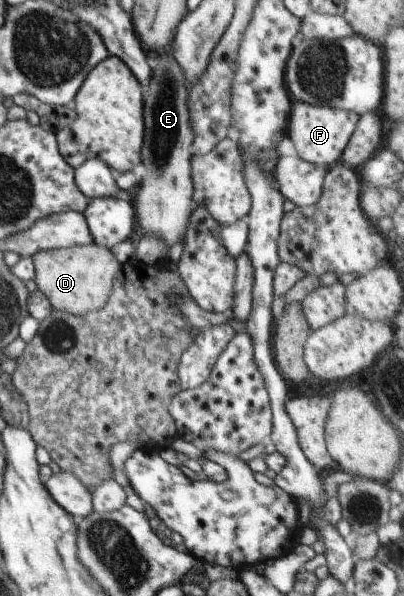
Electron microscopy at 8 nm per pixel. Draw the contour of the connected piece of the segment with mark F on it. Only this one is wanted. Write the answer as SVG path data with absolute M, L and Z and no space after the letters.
M294 100L288 120L287 134L300 158L309 163L331 168L341 162L342 153L356 130L358 119L359 114L344 109L314 106Z

